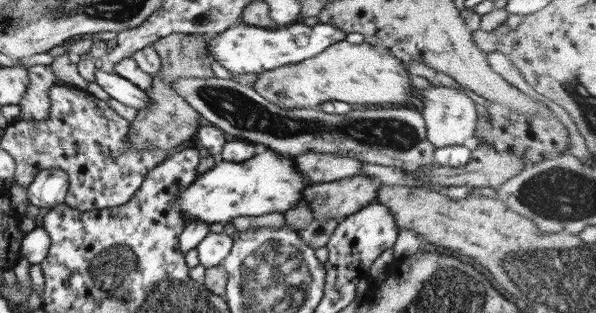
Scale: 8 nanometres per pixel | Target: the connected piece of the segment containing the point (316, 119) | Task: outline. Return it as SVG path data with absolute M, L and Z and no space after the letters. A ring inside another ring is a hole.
M189 77L184 87L180 88L177 84L181 82L180 79L174 83L174 87L179 88L177 94L187 101L202 117L202 121L205 123L210 123L213 126L216 126L218 129L221 129L224 133L228 133L228 135L236 135L240 140L245 140L253 143L257 146L268 147L268 149L275 150L279 154L285 155L302 155L303 153L308 153L309 151L316 151L320 153L333 153L334 155L341 155L342 157L353 157L358 161L365 161L366 163L376 163L376 165L389 165L394 167L399 167L403 171L419 171L419 169L425 169L425 167L429 167L431 163L433 163L433 153L435 152L435 147L432 145L431 141L428 141L427 138L427 129L425 126L425 119L423 115L417 110L410 109L409 107L405 108L389 108L384 109L378 108L372 110L352 110L344 115L338 115L333 113L326 113L322 111L322 109L312 109L312 108L294 108L288 109L278 107L274 105L270 100L264 99L253 87L252 85L247 85L244 83L235 82L234 80L229 79L221 79L214 77L209 78L195 78Z

